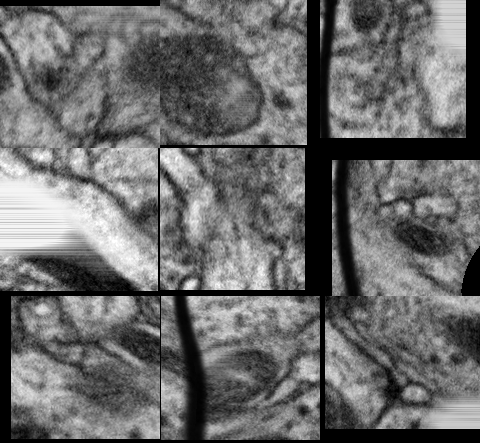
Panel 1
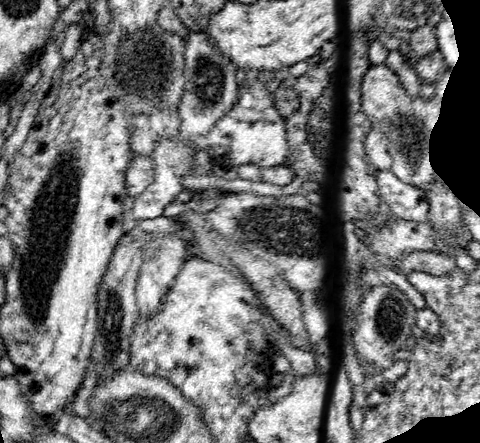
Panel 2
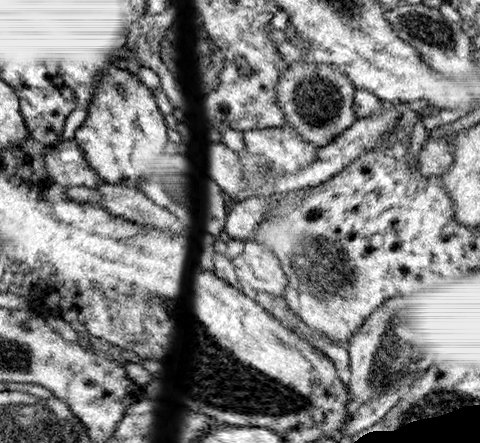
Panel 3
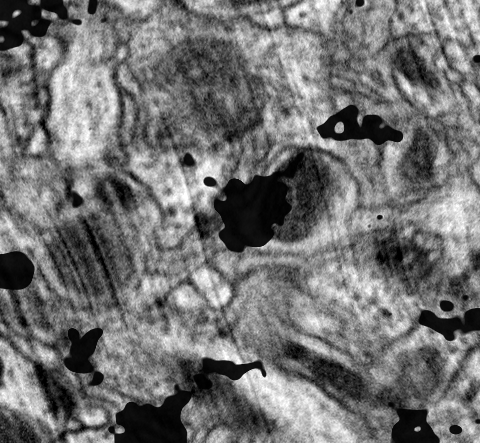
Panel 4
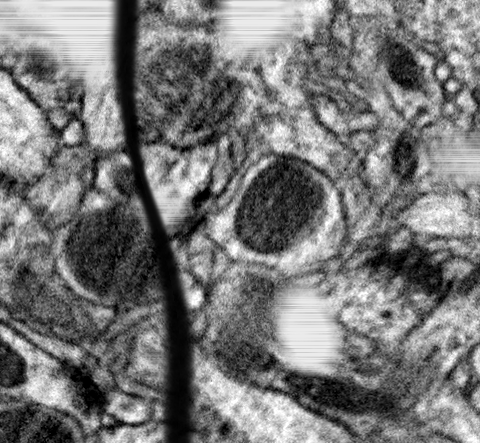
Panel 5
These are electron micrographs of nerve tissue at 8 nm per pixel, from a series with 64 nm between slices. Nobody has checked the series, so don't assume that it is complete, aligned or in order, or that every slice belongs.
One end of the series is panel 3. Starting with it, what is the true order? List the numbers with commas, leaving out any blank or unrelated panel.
3, 1, 2, 4, 5

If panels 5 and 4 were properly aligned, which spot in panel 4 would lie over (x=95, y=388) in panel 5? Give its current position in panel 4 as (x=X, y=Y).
(x=63, y=392)

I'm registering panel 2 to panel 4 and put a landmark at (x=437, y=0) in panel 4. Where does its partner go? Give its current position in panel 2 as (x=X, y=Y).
(x=472, y=312)

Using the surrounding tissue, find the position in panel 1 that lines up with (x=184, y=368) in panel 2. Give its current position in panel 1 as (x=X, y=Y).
(x=210, y=330)

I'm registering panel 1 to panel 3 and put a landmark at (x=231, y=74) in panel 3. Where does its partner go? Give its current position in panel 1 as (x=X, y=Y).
(x=269, y=108)

